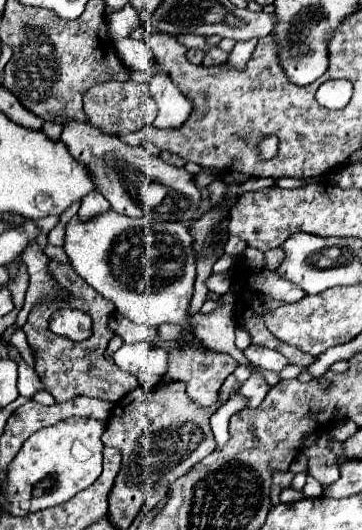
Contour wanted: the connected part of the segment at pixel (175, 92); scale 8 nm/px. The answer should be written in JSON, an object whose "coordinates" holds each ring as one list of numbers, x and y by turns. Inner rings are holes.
{"coordinates":[[159,66,159,70,149,78,149,92,153,94,159,114,153,122,157,128,177,128,191,114,191,102,173,84,171,76]]}

